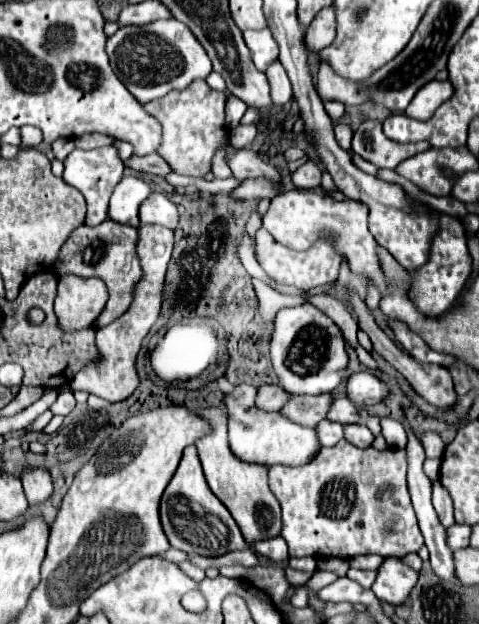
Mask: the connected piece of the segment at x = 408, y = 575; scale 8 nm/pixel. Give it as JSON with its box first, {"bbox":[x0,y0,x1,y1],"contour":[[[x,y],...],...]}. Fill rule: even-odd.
{"bbox":[373,558,417,607],"contour":[[[385,558],[381,568],[377,570],[373,592],[379,600],[385,600],[396,607],[405,602],[415,582],[417,582],[415,570],[405,566],[399,558]]]}

